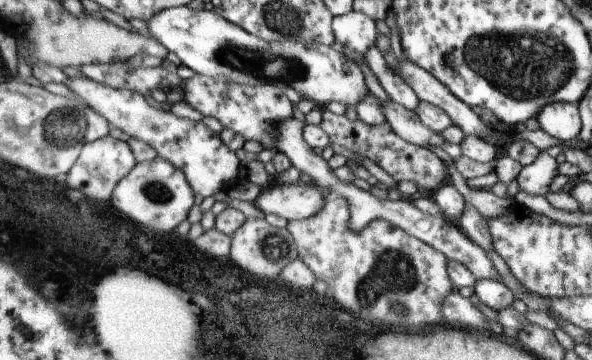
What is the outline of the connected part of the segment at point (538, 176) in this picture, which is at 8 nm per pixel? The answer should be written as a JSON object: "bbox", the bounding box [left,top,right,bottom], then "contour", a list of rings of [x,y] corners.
{"bbox":[517,150,558,196],"contour":[[[543,150],[539,156],[528,165],[522,165],[521,172],[517,176],[517,186],[527,194],[546,196],[553,178],[558,175],[557,160]]]}

